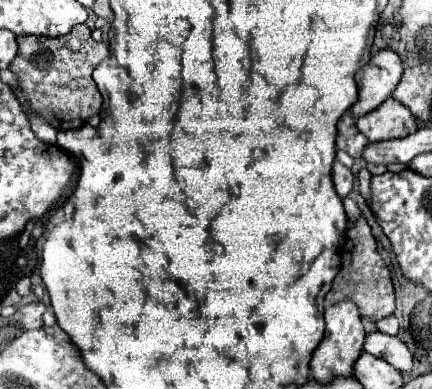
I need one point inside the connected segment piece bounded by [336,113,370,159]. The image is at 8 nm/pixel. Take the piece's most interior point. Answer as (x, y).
(350, 140)

